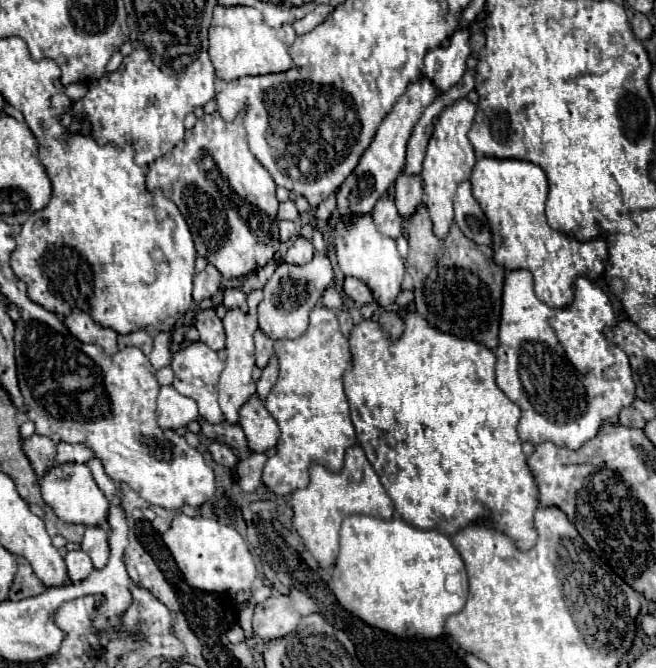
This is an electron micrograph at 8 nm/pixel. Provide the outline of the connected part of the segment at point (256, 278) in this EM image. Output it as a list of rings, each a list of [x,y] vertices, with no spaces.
[[[270,260],[264,267],[259,269],[254,273],[251,273],[247,275],[242,280],[242,287],[241,290],[248,294],[252,290],[255,289],[262,289],[269,278],[273,275],[277,267],[280,265],[280,263],[283,263],[284,261],[277,261],[277,260]]]

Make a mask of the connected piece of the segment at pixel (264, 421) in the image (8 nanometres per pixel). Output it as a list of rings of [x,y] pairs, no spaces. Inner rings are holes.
[[[257,393],[251,395],[251,399],[239,409],[239,425],[253,453],[265,453],[277,445],[277,421],[269,415],[265,401]]]

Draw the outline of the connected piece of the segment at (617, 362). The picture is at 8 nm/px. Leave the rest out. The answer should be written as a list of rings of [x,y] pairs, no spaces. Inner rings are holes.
[[[513,269],[505,273],[503,309],[499,323],[499,347],[495,349],[497,387],[521,409],[519,437],[533,445],[551,441],[567,449],[579,449],[585,441],[597,435],[605,421],[617,421],[619,409],[635,399],[635,383],[627,355],[613,345],[605,333],[605,325],[615,325],[615,311],[605,291],[589,277],[579,275],[573,287],[573,301],[567,307],[553,309],[537,299],[533,291],[533,275],[527,269]]]

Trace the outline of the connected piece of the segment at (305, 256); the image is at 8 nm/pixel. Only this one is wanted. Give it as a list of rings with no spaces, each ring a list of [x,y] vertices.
[[[299,237],[299,239],[295,239],[295,243],[289,247],[289,251],[287,251],[287,255],[285,255],[285,261],[287,261],[287,263],[293,263],[293,265],[305,265],[305,263],[309,263],[309,261],[313,259],[313,255],[315,255],[315,249],[313,249],[311,241]]]

